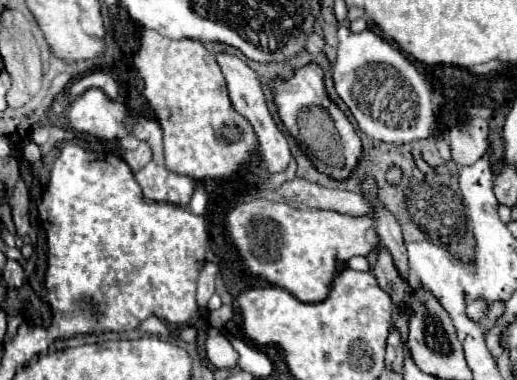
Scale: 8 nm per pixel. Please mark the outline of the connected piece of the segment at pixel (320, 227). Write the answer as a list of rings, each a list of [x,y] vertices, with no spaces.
[[[253,199],[237,205],[227,215],[227,231],[241,259],[253,275],[291,291],[305,303],[327,297],[337,261],[369,255],[379,247],[373,219],[367,215],[345,215],[339,211],[290,206],[285,201]]]

